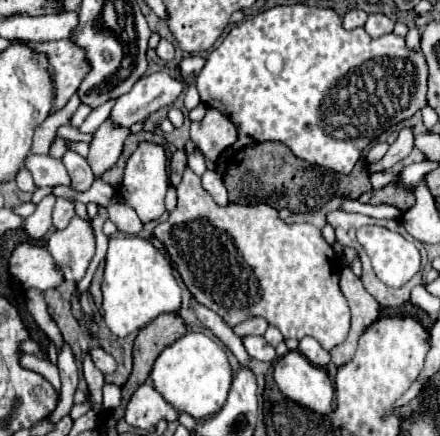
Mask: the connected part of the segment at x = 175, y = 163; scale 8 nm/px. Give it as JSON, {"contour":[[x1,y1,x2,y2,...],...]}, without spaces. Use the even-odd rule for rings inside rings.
{"contour":[[183,149,175,151,173,157,171,157,171,183,177,187,179,181,181,181,181,175,187,167,187,153]]}

